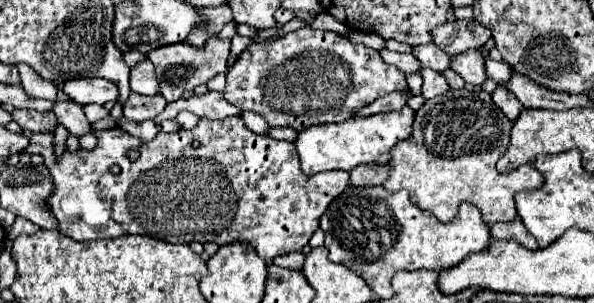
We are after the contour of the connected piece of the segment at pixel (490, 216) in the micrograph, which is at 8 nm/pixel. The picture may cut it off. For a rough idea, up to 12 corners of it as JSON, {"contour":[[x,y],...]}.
{"contour":[[447,90],[391,150],[389,192],[487,224],[543,180],[499,174],[511,120],[485,90]]}

